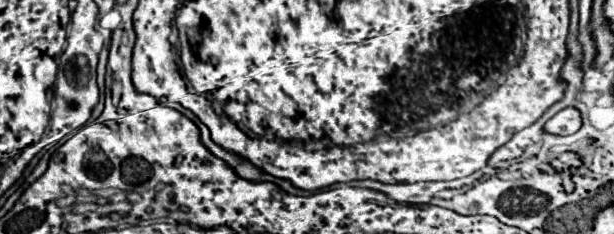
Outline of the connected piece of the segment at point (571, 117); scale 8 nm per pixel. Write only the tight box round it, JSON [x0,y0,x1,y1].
[545,108,583,136]

